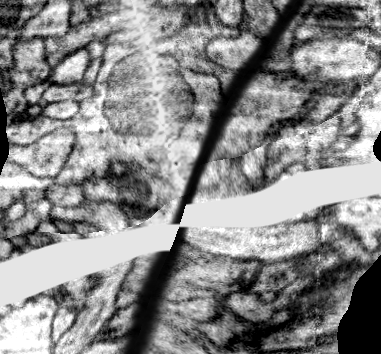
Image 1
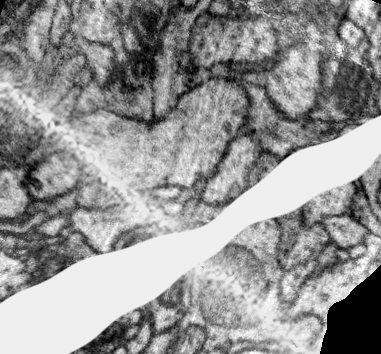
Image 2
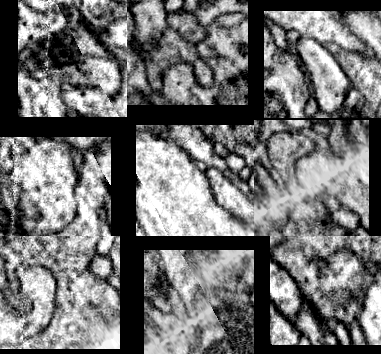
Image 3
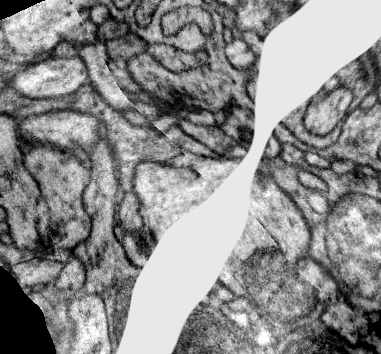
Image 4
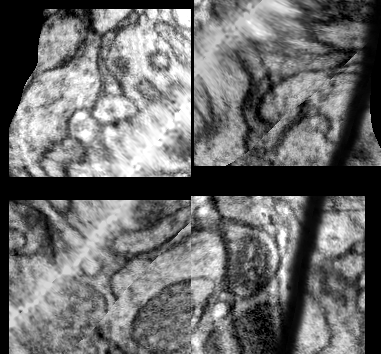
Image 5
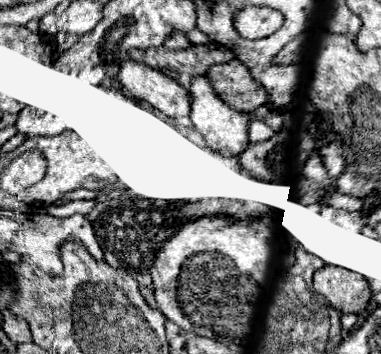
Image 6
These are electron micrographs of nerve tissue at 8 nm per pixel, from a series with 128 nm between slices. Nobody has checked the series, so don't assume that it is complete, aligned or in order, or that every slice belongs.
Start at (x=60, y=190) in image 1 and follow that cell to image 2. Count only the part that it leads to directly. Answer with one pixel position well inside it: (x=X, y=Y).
(x=138, y=344)

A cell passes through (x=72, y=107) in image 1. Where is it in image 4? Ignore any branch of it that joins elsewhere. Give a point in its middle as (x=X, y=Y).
(x=240, y=55)

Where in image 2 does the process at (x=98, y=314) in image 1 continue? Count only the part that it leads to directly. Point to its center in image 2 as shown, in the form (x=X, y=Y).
(x=101, y=228)

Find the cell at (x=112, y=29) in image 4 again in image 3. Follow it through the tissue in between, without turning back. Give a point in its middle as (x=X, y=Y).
(x=187, y=24)

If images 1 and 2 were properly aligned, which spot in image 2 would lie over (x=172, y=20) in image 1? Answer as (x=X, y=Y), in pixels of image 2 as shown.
(x=313, y=289)

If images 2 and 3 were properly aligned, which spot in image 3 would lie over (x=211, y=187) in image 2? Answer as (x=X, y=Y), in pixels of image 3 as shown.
(x=187, y=136)

